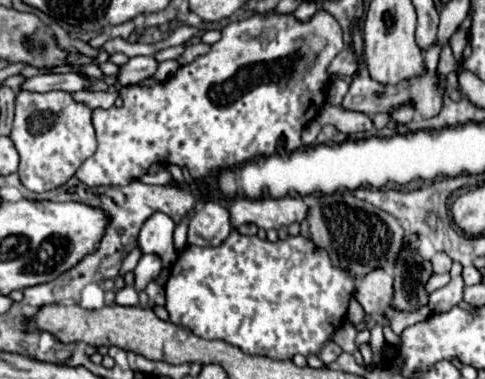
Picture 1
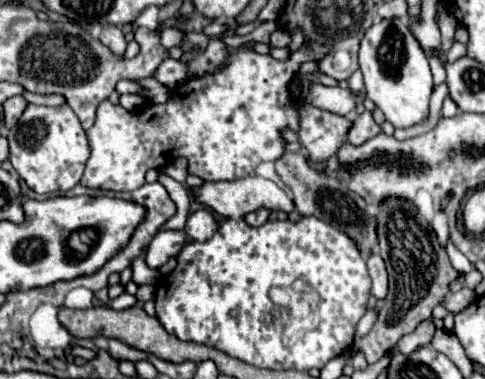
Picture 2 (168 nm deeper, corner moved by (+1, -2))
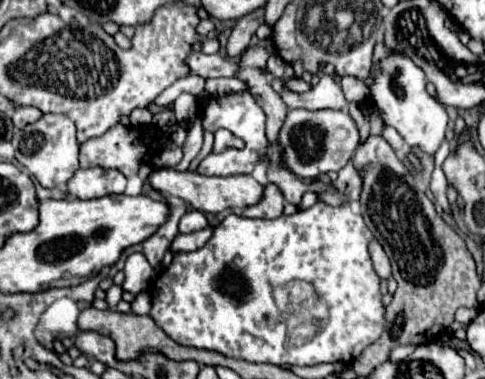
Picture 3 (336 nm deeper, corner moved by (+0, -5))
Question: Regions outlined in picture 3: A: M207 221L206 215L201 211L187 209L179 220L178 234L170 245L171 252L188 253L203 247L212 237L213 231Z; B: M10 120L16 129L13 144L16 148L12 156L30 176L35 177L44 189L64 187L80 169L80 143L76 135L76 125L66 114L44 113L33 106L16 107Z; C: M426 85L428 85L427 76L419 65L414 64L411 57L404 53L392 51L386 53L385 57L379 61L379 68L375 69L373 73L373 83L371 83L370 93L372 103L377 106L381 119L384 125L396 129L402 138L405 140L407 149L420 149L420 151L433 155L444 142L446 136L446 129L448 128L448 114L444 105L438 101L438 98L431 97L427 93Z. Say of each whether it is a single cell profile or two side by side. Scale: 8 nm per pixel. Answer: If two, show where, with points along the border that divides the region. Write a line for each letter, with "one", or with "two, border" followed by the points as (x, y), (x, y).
A: two, border (208, 225), (193, 232), (178, 233)
B: two, border (42, 114), (34, 121), (28, 122), (16, 130)
C: one

